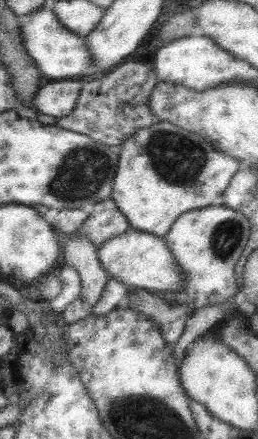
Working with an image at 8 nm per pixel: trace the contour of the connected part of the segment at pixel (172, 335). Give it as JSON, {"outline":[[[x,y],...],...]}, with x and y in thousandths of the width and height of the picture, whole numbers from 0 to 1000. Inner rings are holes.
{"outline":[[[516,661],[512,672],[492,672],[481,681],[477,697],[558,715],[605,736],[643,784],[671,790],[698,770],[729,724],[752,715],[744,699],[659,692],[651,683],[558,661]]]}

